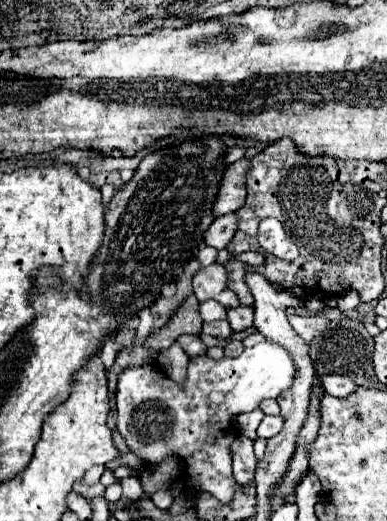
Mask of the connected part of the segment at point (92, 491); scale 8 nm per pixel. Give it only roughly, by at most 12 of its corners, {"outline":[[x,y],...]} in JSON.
{"outline":[[77,482],[73,490],[85,498],[105,496],[105,486],[85,486]]}

